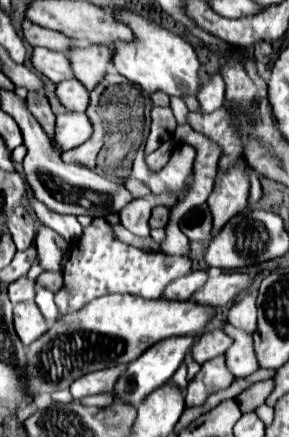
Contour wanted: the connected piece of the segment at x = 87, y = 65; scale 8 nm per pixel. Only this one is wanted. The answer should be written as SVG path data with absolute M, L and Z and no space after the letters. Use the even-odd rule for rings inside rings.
M88 46L72 50L68 58L72 62L74 76L86 86L86 90L94 90L112 66L114 50L110 46Z

